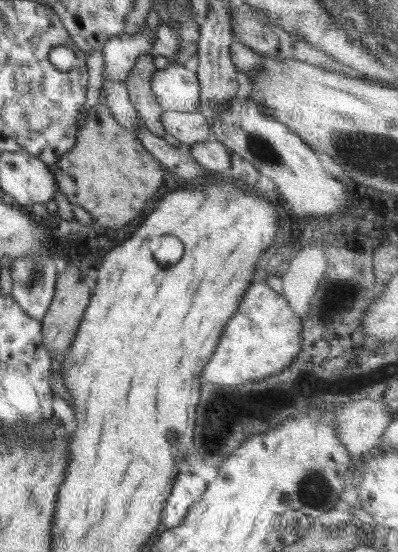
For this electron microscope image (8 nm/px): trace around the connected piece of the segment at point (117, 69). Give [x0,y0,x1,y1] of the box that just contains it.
[103,29,154,80]

